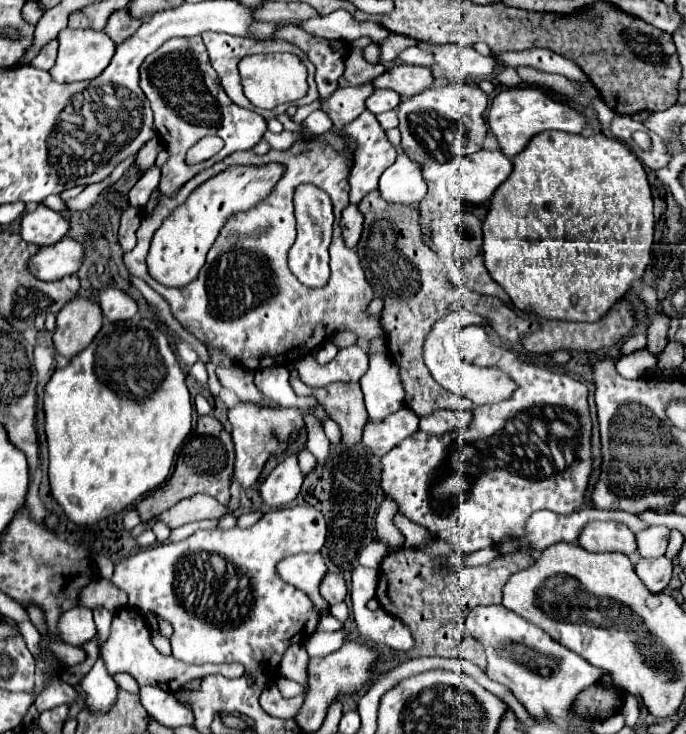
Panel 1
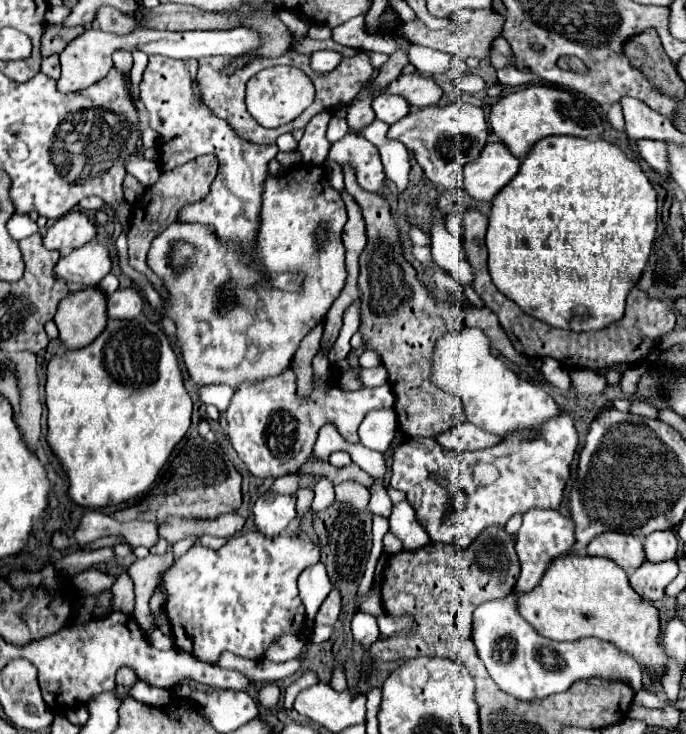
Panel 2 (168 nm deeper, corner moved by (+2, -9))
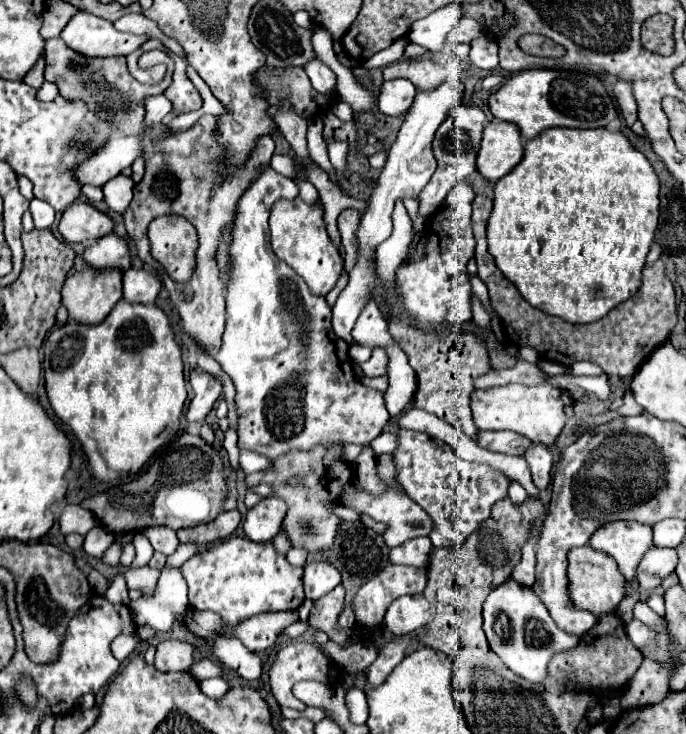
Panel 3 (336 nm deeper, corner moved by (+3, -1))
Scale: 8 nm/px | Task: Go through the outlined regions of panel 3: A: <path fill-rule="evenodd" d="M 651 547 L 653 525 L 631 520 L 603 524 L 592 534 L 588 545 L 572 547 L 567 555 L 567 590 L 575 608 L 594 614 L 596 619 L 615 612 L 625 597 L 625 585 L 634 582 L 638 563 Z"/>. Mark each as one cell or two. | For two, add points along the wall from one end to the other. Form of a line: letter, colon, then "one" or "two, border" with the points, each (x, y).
A: two, border (588, 545), (599, 551), (605, 551), (614, 560), (617, 569), (628, 581)

